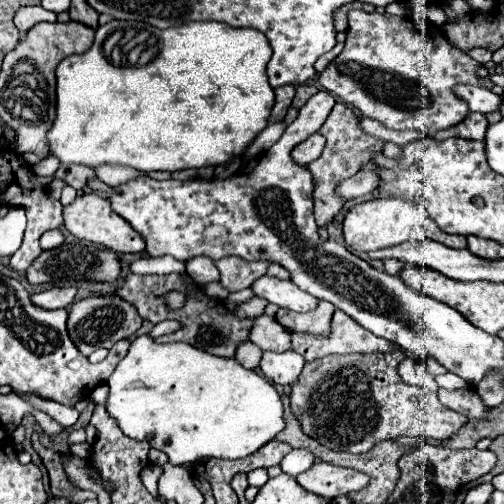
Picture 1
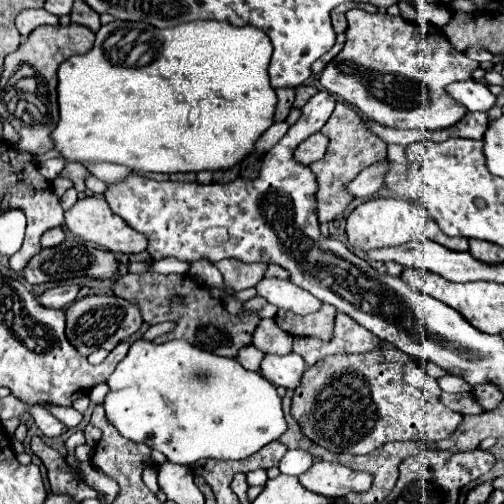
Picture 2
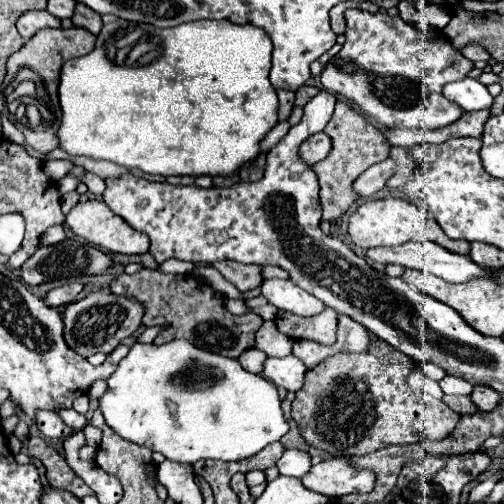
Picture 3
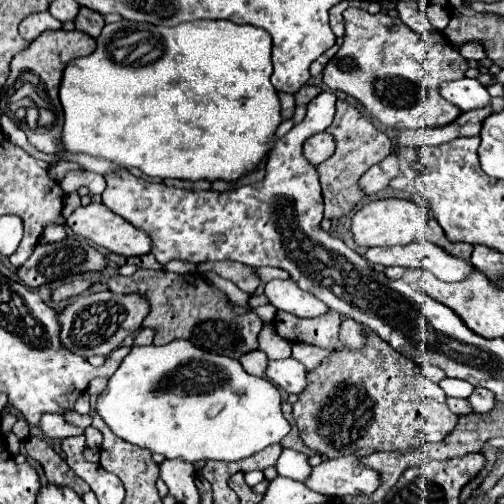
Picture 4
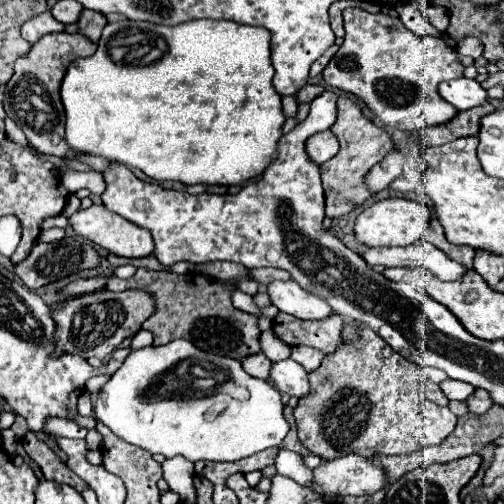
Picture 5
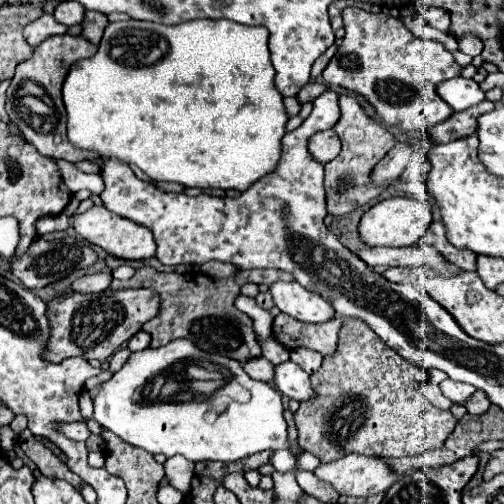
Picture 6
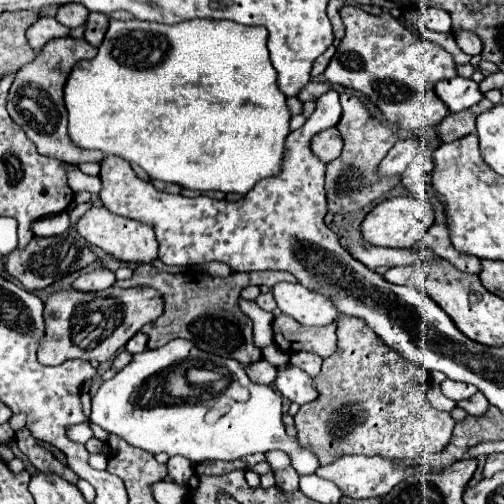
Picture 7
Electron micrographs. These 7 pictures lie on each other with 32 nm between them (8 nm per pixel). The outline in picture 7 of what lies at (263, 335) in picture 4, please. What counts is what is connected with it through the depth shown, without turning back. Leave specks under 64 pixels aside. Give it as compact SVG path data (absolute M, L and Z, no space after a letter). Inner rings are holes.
M276 344L264 348L264 350L262 350L262 356L264 356L264 360L268 360L272 366L280 366L280 364L286 364L286 362L290 360L290 356L288 356L288 354L282 354L280 348L276 348Z

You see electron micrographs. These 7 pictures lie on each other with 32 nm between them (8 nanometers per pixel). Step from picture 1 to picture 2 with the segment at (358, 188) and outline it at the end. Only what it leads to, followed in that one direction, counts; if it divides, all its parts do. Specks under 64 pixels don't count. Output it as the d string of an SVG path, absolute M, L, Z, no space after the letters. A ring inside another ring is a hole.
M378 162L372 164L370 168L366 168L364 172L360 172L350 184L348 184L348 192L352 192L352 196L356 198L366 198L372 196L374 192L378 192L384 186L384 176L390 172L390 162Z

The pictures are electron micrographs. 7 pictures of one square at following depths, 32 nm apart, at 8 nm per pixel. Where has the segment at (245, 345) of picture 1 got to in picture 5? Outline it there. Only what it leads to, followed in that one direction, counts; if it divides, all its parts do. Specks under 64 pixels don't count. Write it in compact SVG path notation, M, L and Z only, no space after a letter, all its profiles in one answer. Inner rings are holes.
M260 352L256 356L250 356L248 360L242 360L242 366L244 370L254 376L254 378L260 378L260 380L270 380L270 368L272 368L272 362Z

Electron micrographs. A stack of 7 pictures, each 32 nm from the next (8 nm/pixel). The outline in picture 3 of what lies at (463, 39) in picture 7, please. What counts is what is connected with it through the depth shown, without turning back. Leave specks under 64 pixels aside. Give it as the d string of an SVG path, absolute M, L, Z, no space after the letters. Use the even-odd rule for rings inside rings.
M468 44L468 46L464 46L460 52L462 52L468 60L472 60L472 62L486 62L486 60L490 60L488 52L486 52L482 46L478 46L478 44Z

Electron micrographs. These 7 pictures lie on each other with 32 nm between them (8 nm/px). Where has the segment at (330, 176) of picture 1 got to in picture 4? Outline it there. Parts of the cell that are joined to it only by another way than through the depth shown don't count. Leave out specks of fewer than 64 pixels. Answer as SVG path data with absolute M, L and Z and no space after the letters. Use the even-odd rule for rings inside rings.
M346 100L336 102L336 116L328 132L332 132L332 136L336 138L336 152L332 158L318 164L318 174L324 196L324 218L332 220L348 214L358 202L366 198L358 180L370 166L378 164L390 154L392 142L382 130L378 130L368 118L364 118L356 106L352 106Z

